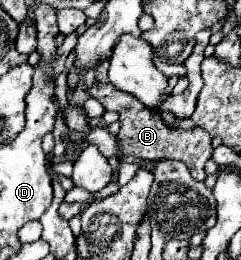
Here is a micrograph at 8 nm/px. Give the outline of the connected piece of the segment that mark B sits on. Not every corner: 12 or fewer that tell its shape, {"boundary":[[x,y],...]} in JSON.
{"boundary":[[108,63],[84,71],[86,91],[120,113],[122,155],[182,161],[196,181],[212,157],[198,127],[170,129],[160,111],[108,81]]}

